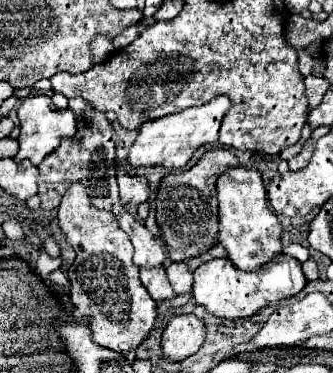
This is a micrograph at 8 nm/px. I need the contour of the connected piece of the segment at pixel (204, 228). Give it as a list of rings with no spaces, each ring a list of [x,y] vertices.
[[[209,150],[193,168],[169,174],[169,176],[165,176],[161,180],[159,192],[157,192],[159,194],[157,196],[157,224],[161,228],[165,246],[169,250],[169,258],[173,262],[183,262],[187,258],[201,256],[201,254],[205,254],[207,250],[211,250],[217,244],[215,236],[217,236],[217,230],[219,230],[219,214],[217,214],[219,202],[217,202],[215,182],[221,176],[221,172],[225,172],[225,170],[229,170],[233,166],[239,166],[239,160],[237,160],[237,156],[233,152],[229,152],[229,150]]]

